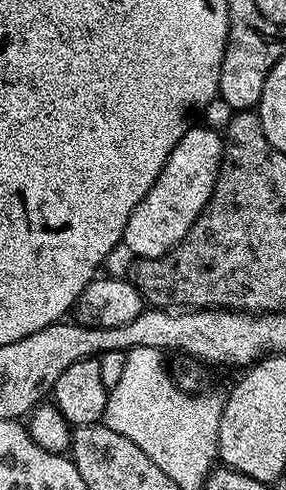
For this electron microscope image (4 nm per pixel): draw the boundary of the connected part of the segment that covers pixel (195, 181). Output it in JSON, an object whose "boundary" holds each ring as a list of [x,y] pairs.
{"boundary":[[[192,126],[186,131],[172,154],[168,154],[168,162],[164,162],[164,170],[152,182],[152,190],[144,194],[136,210],[132,210],[128,226],[124,226],[122,244],[131,252],[131,257],[147,260],[163,256],[181,242],[212,194],[221,161],[222,136],[215,129]]]}

